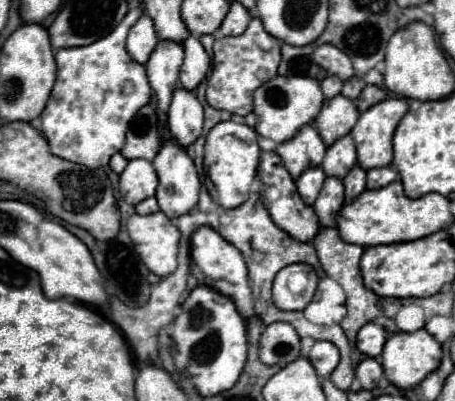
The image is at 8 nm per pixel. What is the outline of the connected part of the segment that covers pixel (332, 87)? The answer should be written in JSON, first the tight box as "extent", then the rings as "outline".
{"extent":[320,75,342,97],"outline":[[[328,75],[326,79],[322,79],[320,87],[322,87],[324,97],[336,97],[342,91],[342,79],[334,77],[334,75]]]}

